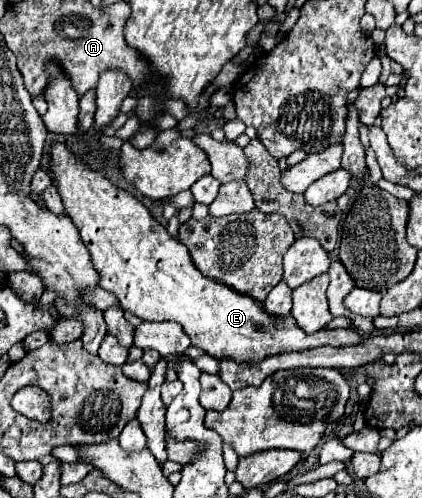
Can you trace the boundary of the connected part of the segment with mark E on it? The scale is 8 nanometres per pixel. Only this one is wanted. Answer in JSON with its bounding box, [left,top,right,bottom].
[50,142,364,362]

